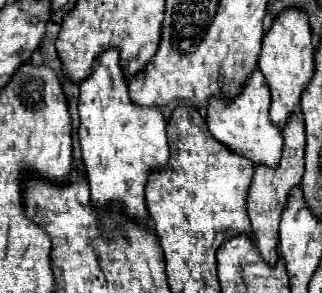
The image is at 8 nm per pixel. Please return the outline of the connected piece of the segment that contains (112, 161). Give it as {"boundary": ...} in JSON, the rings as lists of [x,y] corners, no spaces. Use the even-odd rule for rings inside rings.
{"boundary":[[[115,47],[103,51],[91,75],[79,85],[79,139],[83,163],[91,187],[91,201],[101,205],[123,203],[123,211],[135,221],[147,221],[145,183],[149,171],[165,167],[169,159],[165,117],[159,107],[137,107],[129,99],[125,75]]]}

